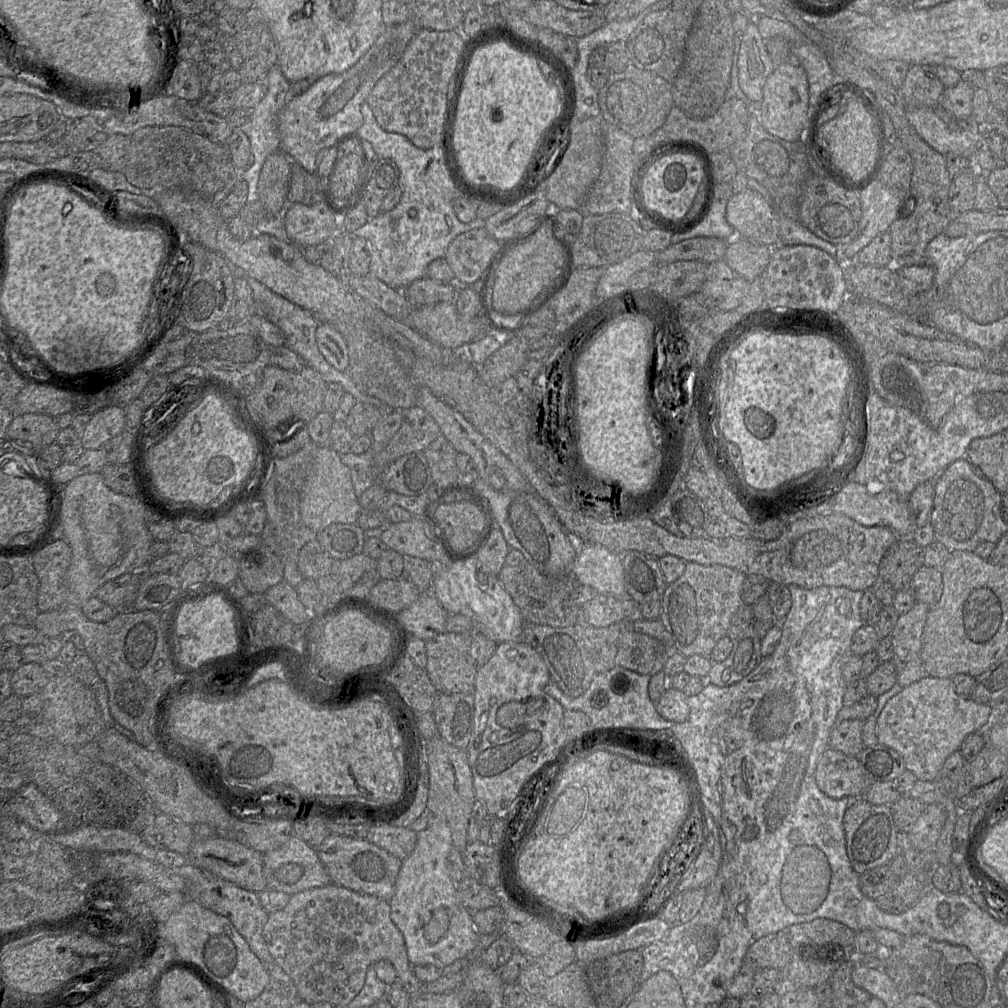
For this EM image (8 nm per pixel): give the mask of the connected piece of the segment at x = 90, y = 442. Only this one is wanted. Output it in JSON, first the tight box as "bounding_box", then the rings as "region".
{"bounding_box":[80,404,126,449],"region":[[[110,404],[91,415],[80,435],[84,449],[99,449],[106,441],[126,429],[125,406]]]}

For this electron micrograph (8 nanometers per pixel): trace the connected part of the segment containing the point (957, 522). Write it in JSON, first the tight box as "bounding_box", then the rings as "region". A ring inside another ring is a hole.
{"bounding_box":[942,480,984,542],"region":[[[971,480],[953,481],[942,502],[942,522],[945,533],[957,542],[970,540],[978,531],[984,516],[981,490]]]}

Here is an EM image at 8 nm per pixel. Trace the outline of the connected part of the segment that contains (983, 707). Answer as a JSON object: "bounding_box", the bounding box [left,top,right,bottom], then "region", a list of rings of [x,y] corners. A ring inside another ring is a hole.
{"bounding_box":[876,676,990,781],"region":[[[925,676],[904,687],[886,703],[876,720],[878,744],[897,751],[904,760],[906,770],[912,772],[918,780],[936,781],[941,776],[941,769],[946,759],[960,749],[965,738],[986,729],[990,711],[988,704],[958,695],[952,678]]]}

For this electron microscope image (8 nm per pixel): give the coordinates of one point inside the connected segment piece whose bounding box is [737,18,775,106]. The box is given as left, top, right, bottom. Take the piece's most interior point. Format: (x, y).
(754, 64)

